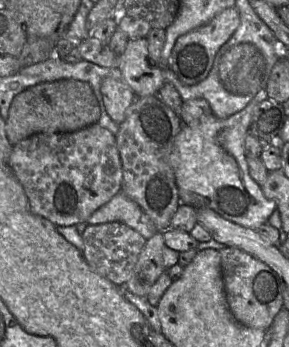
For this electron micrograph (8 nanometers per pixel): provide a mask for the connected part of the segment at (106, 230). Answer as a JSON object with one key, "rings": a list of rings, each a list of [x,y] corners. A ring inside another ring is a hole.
{"rings":[[[121,222],[87,225],[82,233],[82,254],[89,267],[117,286],[125,286],[146,240],[139,232]]]}

